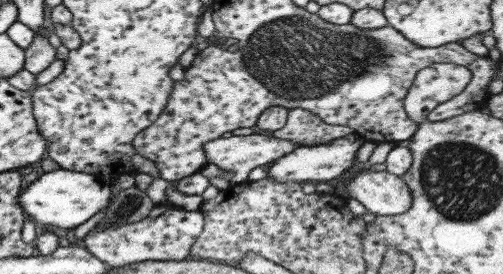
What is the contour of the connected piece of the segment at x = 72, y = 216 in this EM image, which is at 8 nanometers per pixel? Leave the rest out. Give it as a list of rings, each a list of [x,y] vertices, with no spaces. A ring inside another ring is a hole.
[[[53,169],[38,175],[34,181],[21,187],[16,202],[24,214],[38,226],[50,224],[59,228],[74,229],[107,206],[109,197],[109,182],[101,180],[97,175]]]

